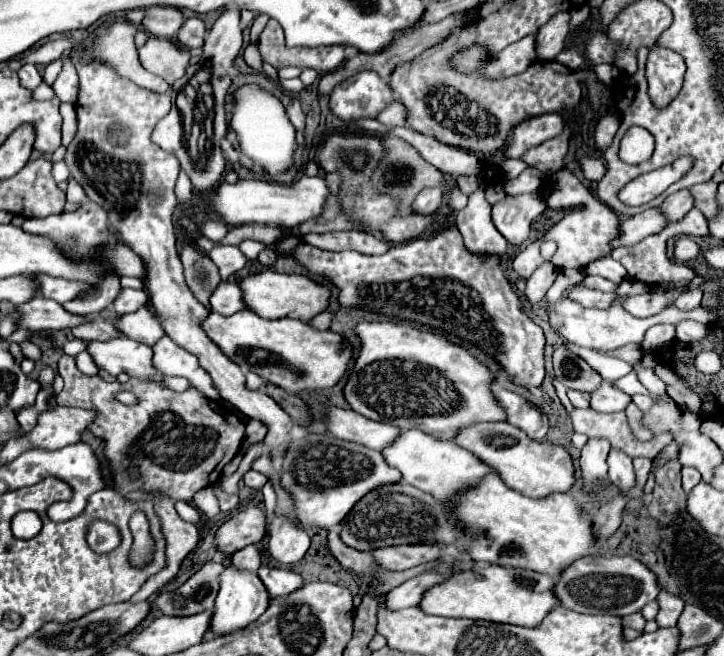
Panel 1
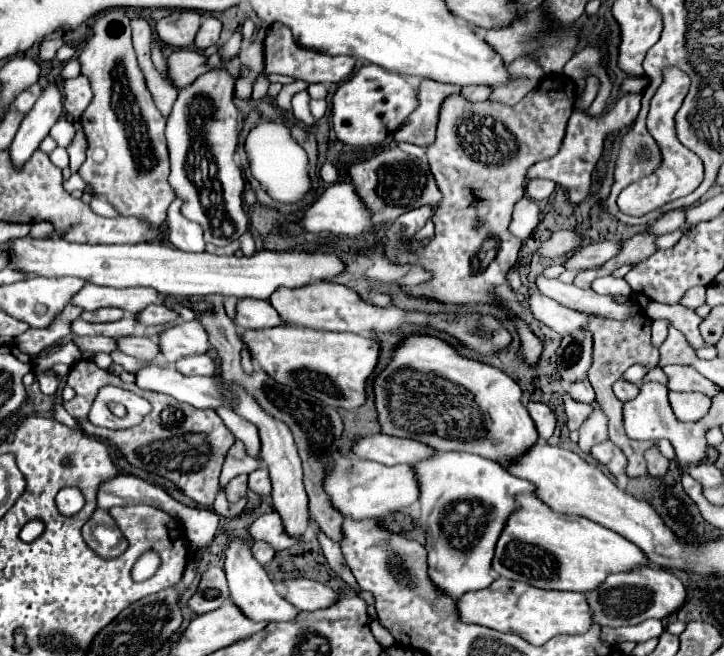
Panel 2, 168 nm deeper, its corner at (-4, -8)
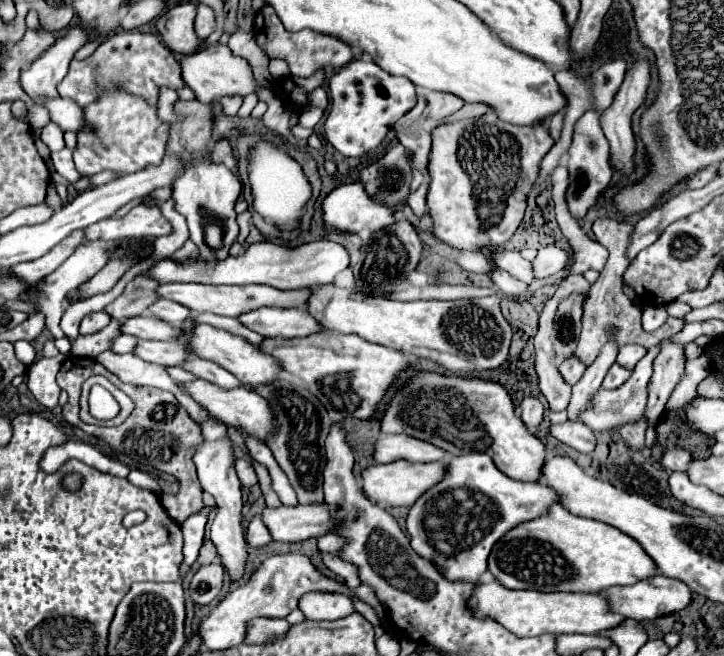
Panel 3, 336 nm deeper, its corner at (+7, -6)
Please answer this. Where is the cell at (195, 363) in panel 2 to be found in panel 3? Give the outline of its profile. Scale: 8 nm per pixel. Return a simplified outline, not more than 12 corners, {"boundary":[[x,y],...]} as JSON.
{"boundary":[[194,356],[184,364],[194,376],[232,390],[240,380],[220,364]]}

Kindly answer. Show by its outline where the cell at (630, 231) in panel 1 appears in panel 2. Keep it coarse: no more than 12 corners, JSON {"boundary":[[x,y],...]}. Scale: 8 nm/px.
{"boundary":[[621,240],[587,244],[567,270],[599,268],[623,248]]}

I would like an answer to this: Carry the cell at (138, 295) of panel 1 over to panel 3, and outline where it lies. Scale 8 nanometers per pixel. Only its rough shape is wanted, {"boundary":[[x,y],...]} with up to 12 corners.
{"boundary":[[166,300],[148,310],[170,324],[182,324],[192,314],[186,306]]}

